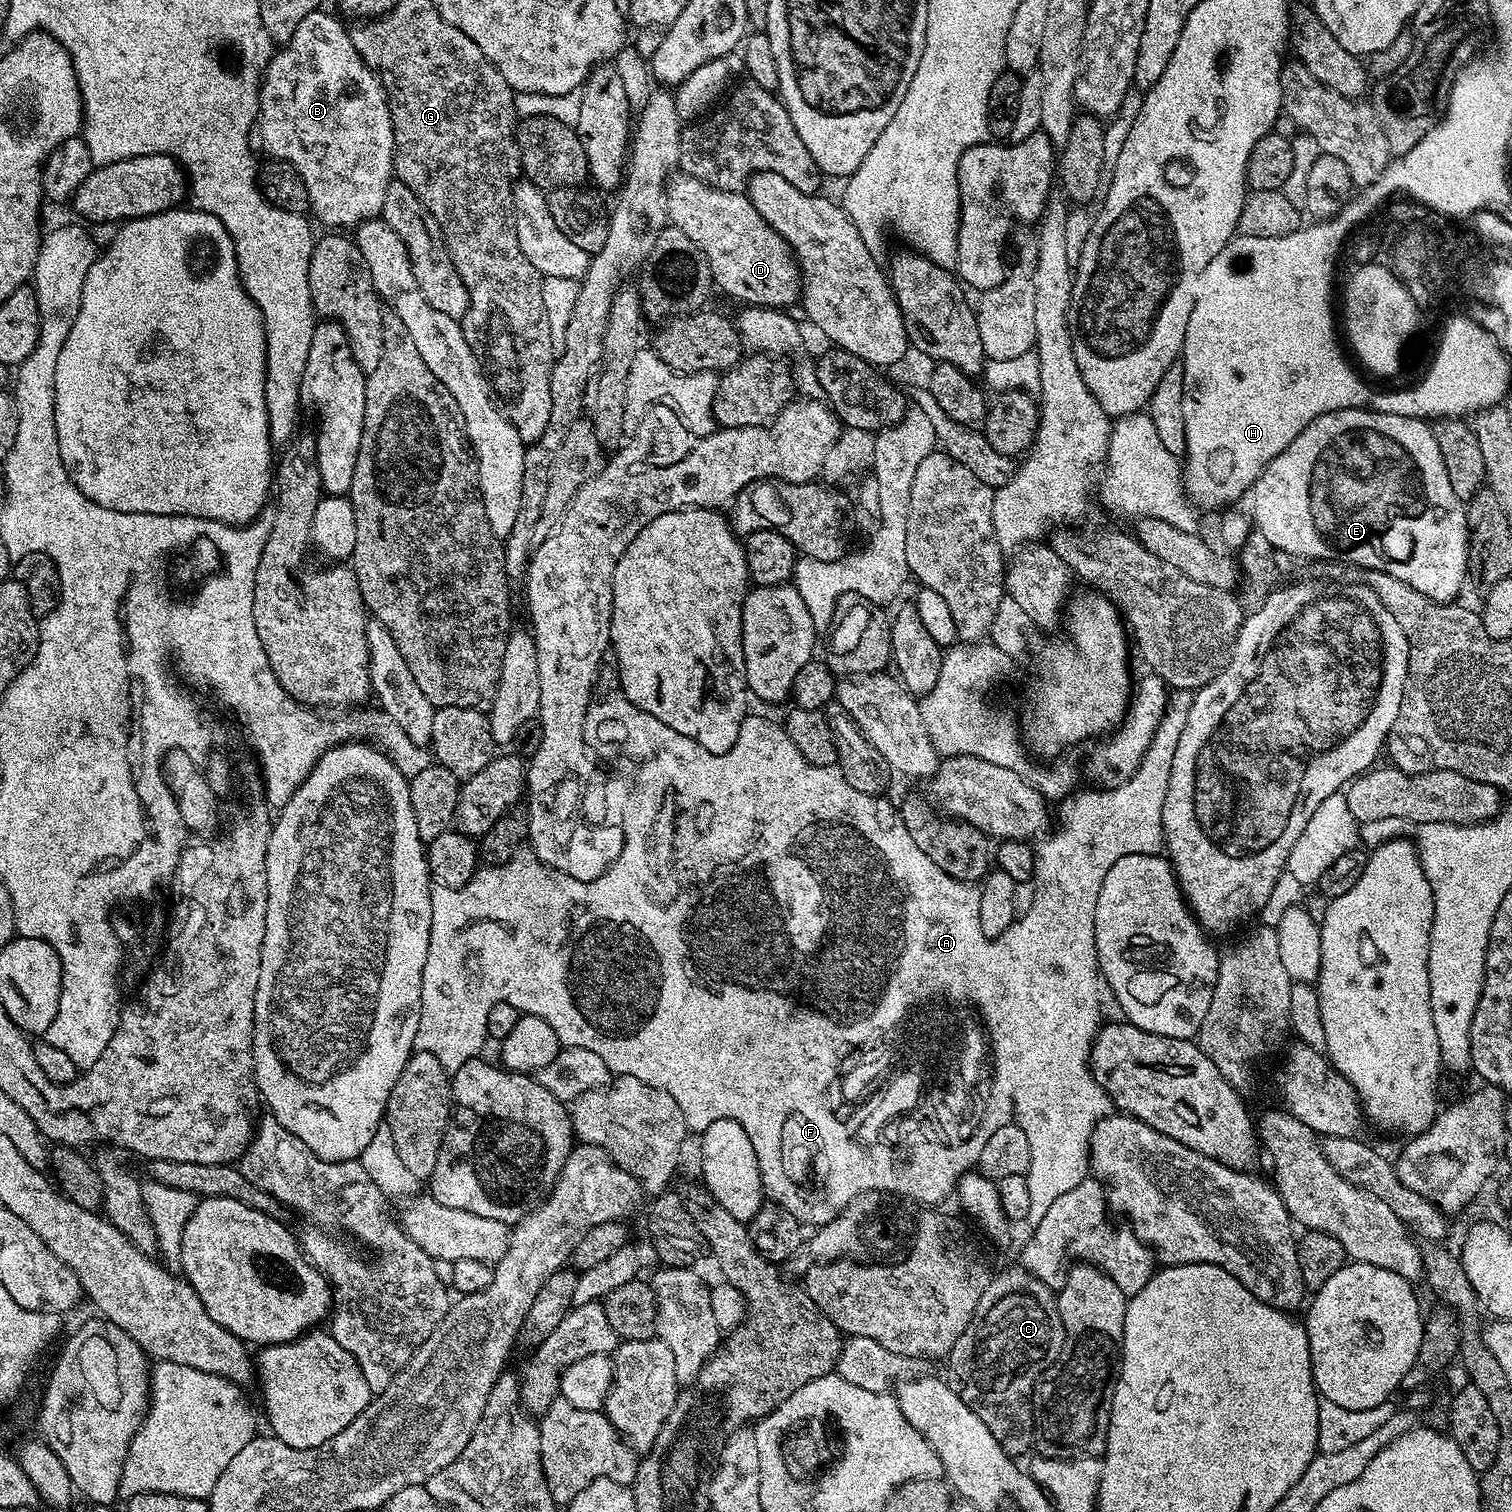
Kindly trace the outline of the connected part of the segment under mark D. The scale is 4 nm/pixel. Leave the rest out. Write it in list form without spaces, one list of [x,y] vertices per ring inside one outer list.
[[[677,171],[669,175],[664,189],[666,190],[666,206],[671,227],[682,230],[698,250],[708,260],[712,283],[717,289],[721,288],[728,296],[733,296],[744,306],[757,308],[787,309],[787,304],[792,304],[801,299],[800,294],[800,265],[792,254],[792,247],[754,210],[748,201],[747,195],[740,192],[727,192],[718,190],[714,186],[704,183],[703,180],[688,176]]]

